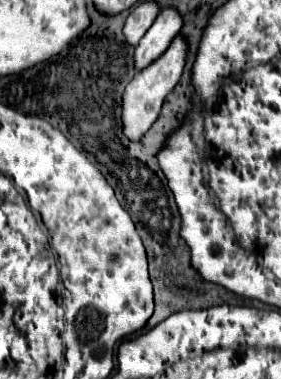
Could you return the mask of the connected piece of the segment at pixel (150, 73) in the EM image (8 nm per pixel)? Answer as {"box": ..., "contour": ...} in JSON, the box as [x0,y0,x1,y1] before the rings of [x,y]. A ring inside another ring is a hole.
{"box":[123,33,189,139],"contour":[[[179,33],[171,41],[165,55],[161,55],[151,65],[141,69],[137,73],[137,77],[127,85],[125,95],[123,95],[123,127],[125,127],[125,135],[129,139],[141,139],[141,135],[155,123],[155,119],[161,111],[163,99],[167,97],[167,93],[177,85],[177,81],[183,75],[183,69],[185,69],[185,63],[187,63],[187,53],[189,53],[187,37]]]}

